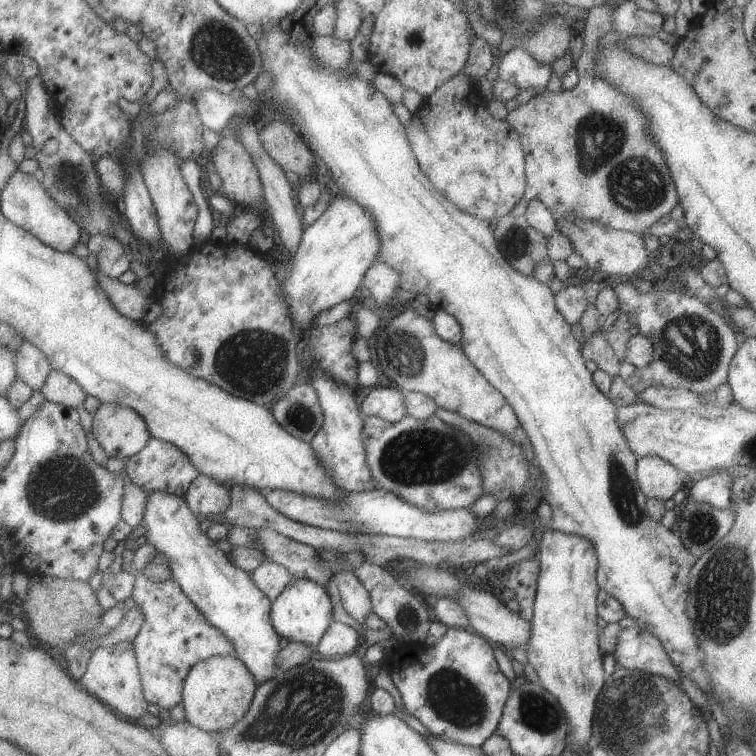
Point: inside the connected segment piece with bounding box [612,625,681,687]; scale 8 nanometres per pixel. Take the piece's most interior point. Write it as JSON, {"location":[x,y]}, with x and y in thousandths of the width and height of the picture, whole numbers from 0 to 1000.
{"location":[841,858]}

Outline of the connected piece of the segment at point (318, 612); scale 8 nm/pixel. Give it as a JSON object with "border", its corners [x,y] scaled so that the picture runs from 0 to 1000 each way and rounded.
{"border":[[[388,763],[386,770],[360,799],[360,821],[366,837],[384,849],[403,851],[422,857],[440,820],[440,796],[433,778],[409,765]]]}

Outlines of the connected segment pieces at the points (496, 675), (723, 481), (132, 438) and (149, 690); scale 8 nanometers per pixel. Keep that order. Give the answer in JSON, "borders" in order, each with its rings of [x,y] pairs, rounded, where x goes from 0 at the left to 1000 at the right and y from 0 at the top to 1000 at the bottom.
{"borders":[[[[593,829],[590,840],[586,844],[582,844],[575,854],[562,856],[561,860],[546,860],[546,857],[538,857],[536,862],[530,862],[530,868],[528,868],[528,870],[520,870],[517,876],[522,876],[522,878],[520,878],[520,884],[517,884],[519,896],[525,910],[530,914],[536,942],[550,948],[570,971],[581,972],[587,978],[597,978],[607,984],[614,984],[622,988],[636,988],[638,984],[648,976],[648,972],[657,968],[659,955],[664,950],[664,937],[668,934],[669,926],[675,923],[675,915],[677,914],[676,905],[673,905],[673,899],[660,889],[657,876],[655,876],[655,870],[652,870],[652,860],[649,860],[647,849],[642,847],[642,843],[636,844],[634,837],[626,839],[626,833],[622,833],[622,831],[618,833],[610,833],[607,829]]],[[[956,624],[933,627],[927,635],[907,643],[907,652],[921,665],[933,665],[947,673],[968,673],[966,632]]],[[[135,533],[124,548],[122,570],[149,606],[173,606],[198,585],[194,557],[177,540]]],[[[183,758],[176,792],[193,815],[176,852],[185,881],[194,926],[213,938],[231,937],[243,927],[243,907],[253,885],[280,868],[313,869],[311,852],[255,799],[241,775],[226,763],[218,770],[197,767]]]]}

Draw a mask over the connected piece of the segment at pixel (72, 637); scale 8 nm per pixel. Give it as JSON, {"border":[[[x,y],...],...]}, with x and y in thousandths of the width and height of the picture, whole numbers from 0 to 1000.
{"border":[[[67,761],[38,762],[41,786],[32,792],[30,804],[45,839],[66,854],[77,849],[99,849],[112,836],[136,828],[136,807],[128,782],[118,769],[79,766]]]}

